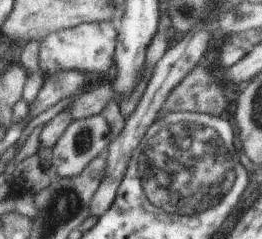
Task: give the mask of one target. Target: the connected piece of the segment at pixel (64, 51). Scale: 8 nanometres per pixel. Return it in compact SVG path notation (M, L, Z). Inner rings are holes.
M114 22L80 24L43 37L39 47L39 67L44 73L78 70L90 74L92 78L108 78L110 67L115 62L116 47L120 33Z

